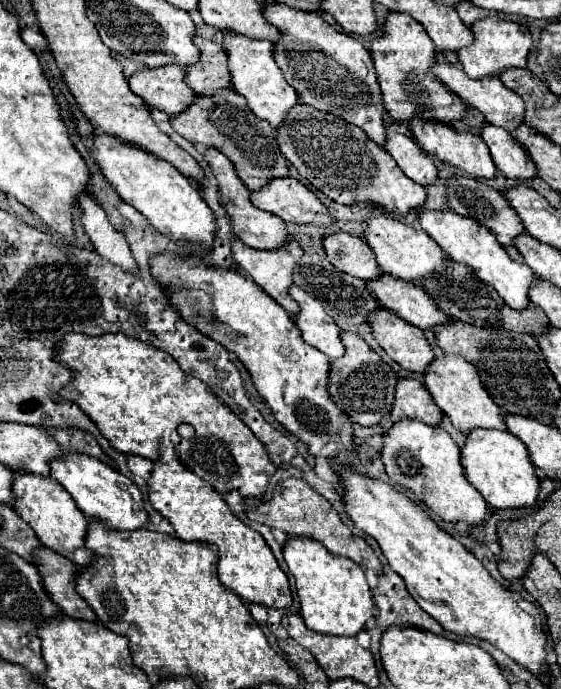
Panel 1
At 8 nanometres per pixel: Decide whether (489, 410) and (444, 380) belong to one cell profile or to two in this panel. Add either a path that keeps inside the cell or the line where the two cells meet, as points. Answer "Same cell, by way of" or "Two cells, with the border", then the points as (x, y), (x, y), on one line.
Same cell, by way of (447, 382)

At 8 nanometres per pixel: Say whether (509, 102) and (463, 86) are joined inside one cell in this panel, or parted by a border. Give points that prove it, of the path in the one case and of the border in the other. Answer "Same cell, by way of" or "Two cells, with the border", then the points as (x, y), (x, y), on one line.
Same cell, by way of (507, 106)

